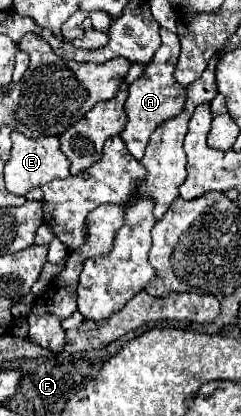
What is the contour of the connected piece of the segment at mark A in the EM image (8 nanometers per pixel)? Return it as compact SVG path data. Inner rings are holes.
M161 28L161 41L161 48L155 52L155 56L153 56L151 64L147 66L145 74L129 86L129 96L127 96L125 106L123 106L123 110L127 114L127 126L121 132L121 140L125 142L127 150L137 160L143 158L145 146L147 146L153 130L161 122L177 116L177 112L181 112L181 108L185 104L185 88L181 84L177 84L177 80L173 76L181 50L179 38L177 38L177 34Z

